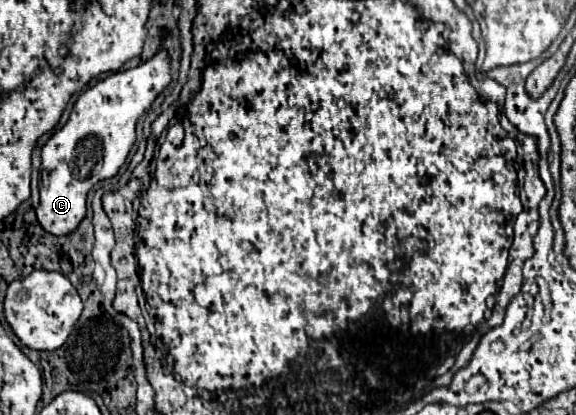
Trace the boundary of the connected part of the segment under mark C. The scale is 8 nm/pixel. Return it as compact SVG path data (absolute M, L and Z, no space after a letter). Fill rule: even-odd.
M161 43L161 47L159 47L159 51L149 59L149 61L145 61L145 63L141 63L141 65L137 65L137 67L133 67L133 69L127 69L127 71L123 71L123 73L113 73L113 75L109 75L107 79L103 79L103 81L97 81L93 87L89 87L87 91L83 91L81 95L79 95L79 99L77 99L77 103L75 103L75 107L73 107L73 111L71 111L71 115L69 115L69 121L59 129L59 131L55 131L49 139L47 139L47 143L43 145L43 169L47 169L49 171L49 181L47 181L47 185L43 185L41 187L41 205L37 207L37 219L39 219L39 223L41 223L41 227L45 229L45 231L49 231L49 233L53 233L53 235L69 235L71 231L75 231L75 227L83 221L83 217L85 217L85 199L87 199L87 193L89 193L89 189L97 183L97 181L101 181L101 179L107 179L107 177L113 177L119 169L121 169L121 165L125 163L125 159L127 159L127 155L129 155L129 149L133 147L133 143L135 143L135 125L137 125L137 121L139 121L139 117L151 107L151 103L155 101L155 97L167 87L171 83L171 65L169 65L169 53L167 53L167 49L163 47L163 43Z

